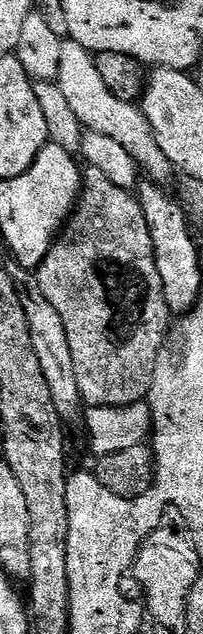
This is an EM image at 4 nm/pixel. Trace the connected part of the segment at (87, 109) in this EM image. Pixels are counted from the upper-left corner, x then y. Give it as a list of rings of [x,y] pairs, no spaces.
[[[69,39],[63,40],[60,47],[60,71],[56,82],[61,91],[64,91],[65,98],[68,99],[69,106],[72,107],[83,130],[108,135],[108,139],[116,139],[128,155],[138,164],[139,170],[149,180],[155,183],[165,183],[170,176],[175,176],[176,170],[173,163],[160,151],[160,143],[156,143],[156,135],[148,123],[148,119],[135,102],[116,99],[112,91],[104,84],[104,79],[100,76],[100,71],[96,71],[94,62],[95,54],[89,49],[80,47],[80,43]]]

